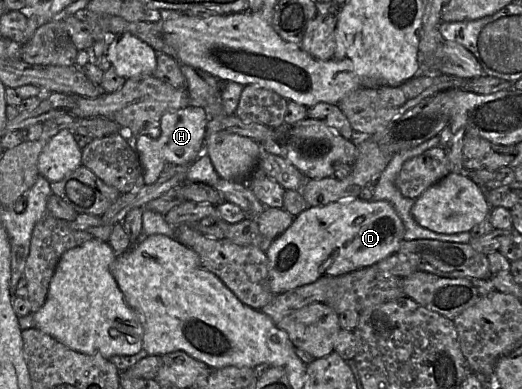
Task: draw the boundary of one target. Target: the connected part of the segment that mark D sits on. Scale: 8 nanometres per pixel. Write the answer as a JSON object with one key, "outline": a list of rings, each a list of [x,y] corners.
{"outline":[[[355,200],[336,201],[325,206],[308,207],[294,216],[290,227],[278,236],[265,252],[268,259],[268,280],[274,294],[317,281],[324,276],[340,276],[372,266],[396,254],[404,240],[404,224],[388,201]]]}

